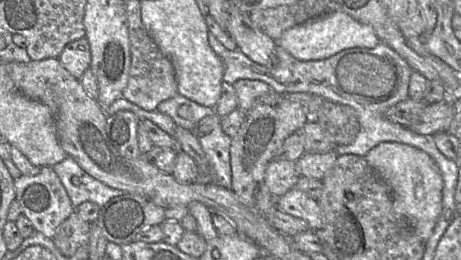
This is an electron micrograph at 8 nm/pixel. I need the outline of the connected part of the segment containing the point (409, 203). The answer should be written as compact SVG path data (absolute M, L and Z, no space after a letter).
M395 142L378 144L364 158L388 184L395 209L410 221L426 243L442 210L443 179L436 163L424 151Z

